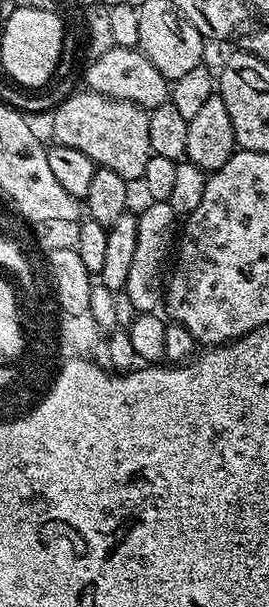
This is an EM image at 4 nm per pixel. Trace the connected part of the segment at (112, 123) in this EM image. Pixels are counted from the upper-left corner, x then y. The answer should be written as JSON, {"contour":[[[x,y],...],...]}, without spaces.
{"contour":[[[73,92],[51,111],[52,134],[57,143],[84,153],[97,167],[122,176],[125,182],[143,179],[146,160],[152,158],[148,115],[141,106],[91,92]]]}

